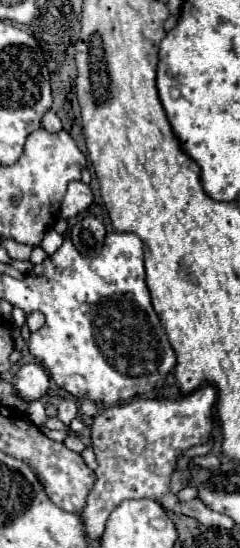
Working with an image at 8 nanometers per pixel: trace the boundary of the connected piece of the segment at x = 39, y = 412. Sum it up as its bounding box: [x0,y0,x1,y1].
[27,400,48,426]

